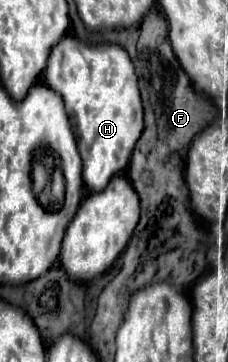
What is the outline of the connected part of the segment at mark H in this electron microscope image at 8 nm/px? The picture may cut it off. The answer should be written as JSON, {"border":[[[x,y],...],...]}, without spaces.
{"border":[[[64,35],[48,57],[44,81],[64,99],[84,161],[82,177],[86,187],[102,191],[114,175],[128,167],[130,153],[144,127],[138,77],[126,49],[118,43],[90,45],[78,37]]]}

